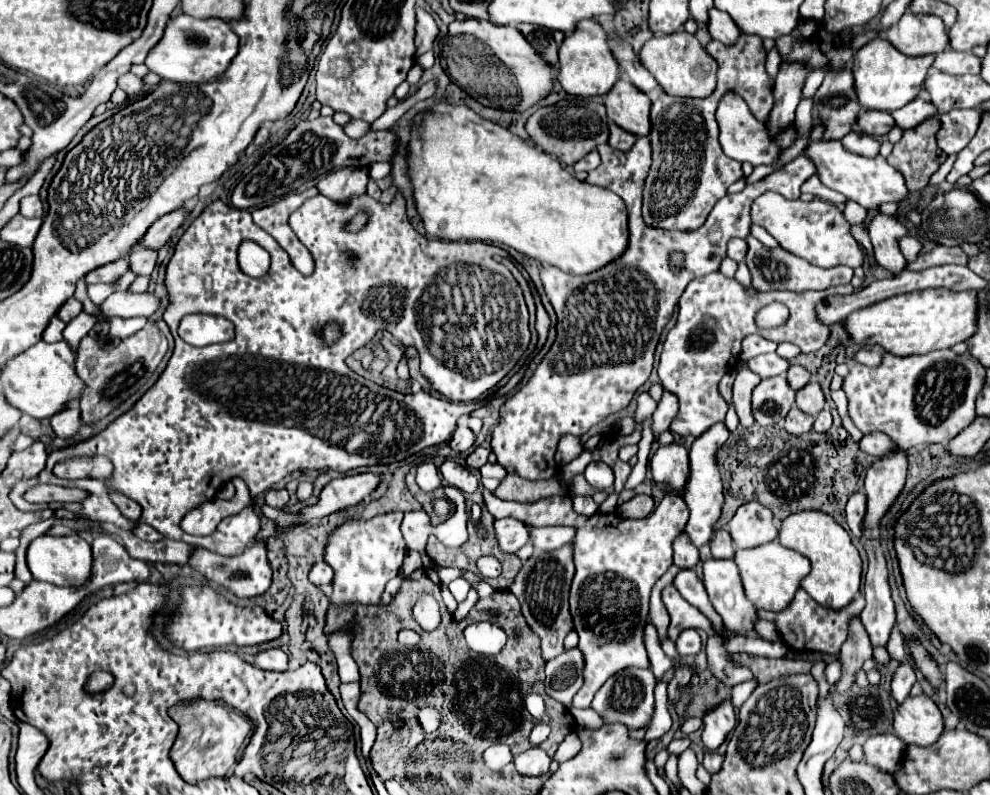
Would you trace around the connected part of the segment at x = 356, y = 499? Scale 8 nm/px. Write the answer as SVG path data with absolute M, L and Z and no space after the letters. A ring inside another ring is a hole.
M371 472L367 474L355 474L355 476L343 476L337 480L331 480L319 496L319 502L315 506L307 506L301 512L287 512L281 508L271 508L264 505L262 507L263 515L271 520L279 528L289 528L289 526L305 526L311 520L319 520L331 512L355 506L363 502L365 496L369 496L379 484L379 478Z

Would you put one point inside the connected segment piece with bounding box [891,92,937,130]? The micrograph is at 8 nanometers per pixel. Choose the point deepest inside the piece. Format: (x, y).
(912, 115)

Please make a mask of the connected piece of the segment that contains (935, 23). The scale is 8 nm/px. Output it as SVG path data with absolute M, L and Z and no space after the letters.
M903 14L899 24L881 34L907 56L939 54L949 46L943 20L937 16Z

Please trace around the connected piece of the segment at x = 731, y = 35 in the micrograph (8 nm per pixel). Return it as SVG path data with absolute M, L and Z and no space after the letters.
M711 8L709 10L709 34L711 38L715 40L721 40L723 44L735 44L735 40L739 38L739 28L737 24L731 20L731 16L727 16L725 12L717 10L717 8Z

